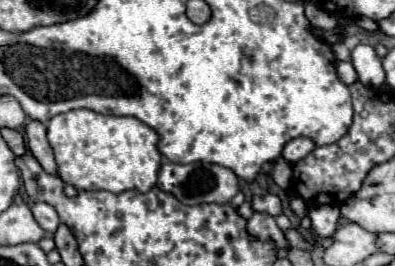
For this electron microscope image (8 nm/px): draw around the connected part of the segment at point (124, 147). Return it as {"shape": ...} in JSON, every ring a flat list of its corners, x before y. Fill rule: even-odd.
{"shape":[[74,109,56,115,54,119,48,121,48,141,58,165,58,177,78,191,104,189,110,193,124,193,124,191,146,193,156,185,158,167,162,165,162,155,156,149,158,135,154,129,150,129,148,125,140,123,134,117,114,117,114,115,100,115,90,109]]}

